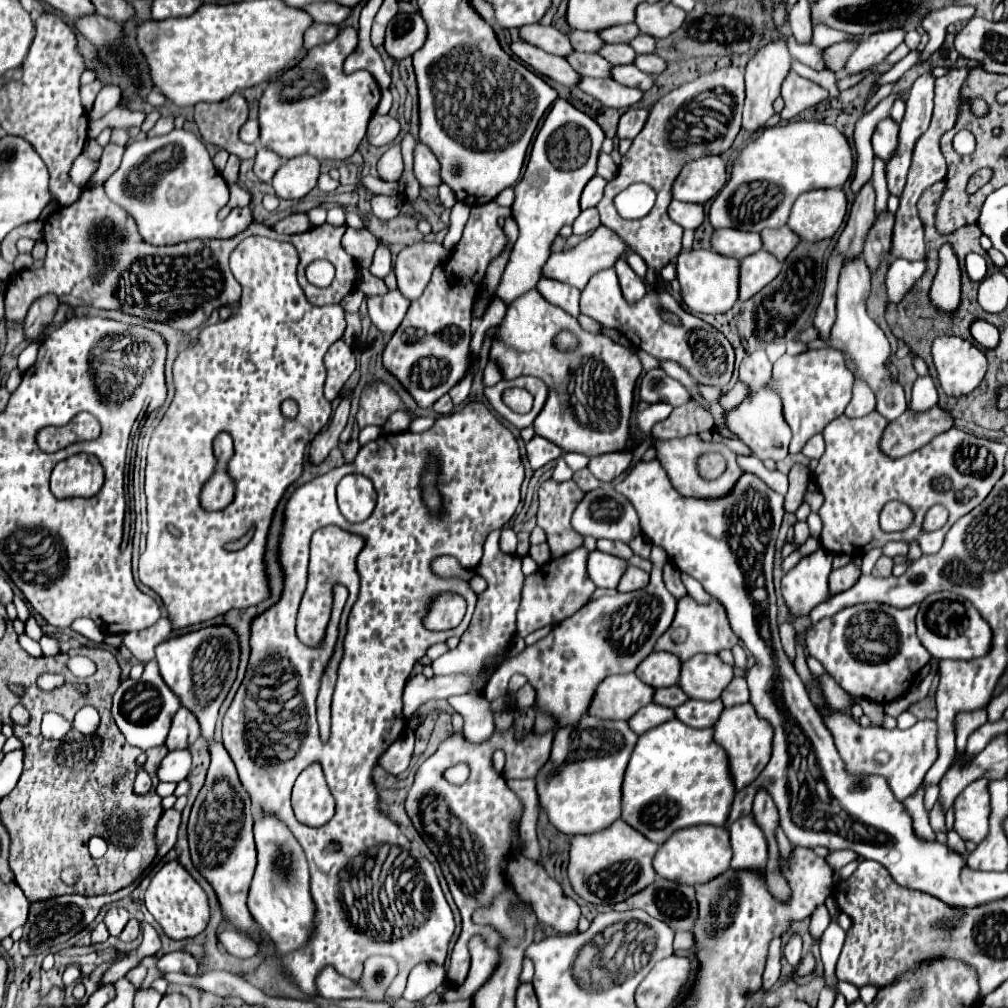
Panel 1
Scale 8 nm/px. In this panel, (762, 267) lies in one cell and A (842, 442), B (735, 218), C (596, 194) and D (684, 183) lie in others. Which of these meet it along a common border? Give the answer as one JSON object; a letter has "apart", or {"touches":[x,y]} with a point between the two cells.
{"A":"apart","B":"apart","C":"apart","D":"apart"}

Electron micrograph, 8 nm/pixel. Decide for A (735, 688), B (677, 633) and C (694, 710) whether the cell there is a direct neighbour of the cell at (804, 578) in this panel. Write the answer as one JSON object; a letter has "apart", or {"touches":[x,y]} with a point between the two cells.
{"A":"apart","B":"apart","C":"apart"}

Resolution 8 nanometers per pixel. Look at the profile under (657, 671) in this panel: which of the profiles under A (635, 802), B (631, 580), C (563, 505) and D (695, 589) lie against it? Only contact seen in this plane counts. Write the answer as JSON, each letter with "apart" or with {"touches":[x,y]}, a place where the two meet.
{"A":"apart","B":"apart","C":"apart","D":"apart"}

